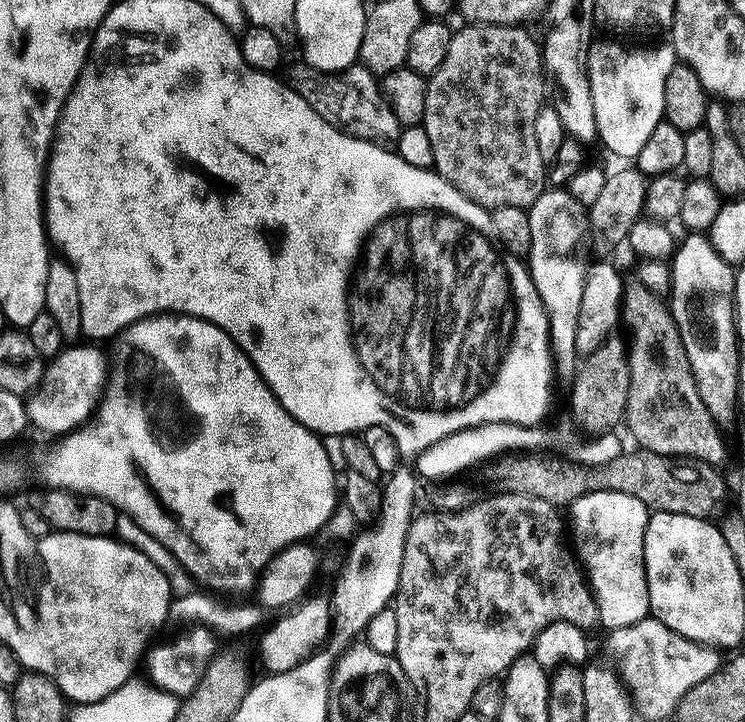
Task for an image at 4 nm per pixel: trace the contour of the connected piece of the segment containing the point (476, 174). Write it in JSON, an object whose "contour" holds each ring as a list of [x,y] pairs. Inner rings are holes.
{"contour":[[[471,24],[457,27],[453,31],[450,40],[450,50],[446,50],[446,62],[434,70],[432,76],[427,77],[428,89],[426,90],[426,114],[424,115],[423,128],[430,137],[430,147],[434,149],[434,162],[432,168],[448,184],[453,184],[460,191],[461,196],[470,198],[476,204],[493,210],[500,207],[514,206],[525,210],[532,207],[532,203],[546,191],[546,162],[544,164],[544,148],[534,139],[538,130],[538,122],[542,117],[540,107],[546,103],[544,88],[546,88],[543,58],[541,56],[541,45],[537,37],[532,37],[527,32],[527,27],[517,25],[492,25],[492,24]]]}

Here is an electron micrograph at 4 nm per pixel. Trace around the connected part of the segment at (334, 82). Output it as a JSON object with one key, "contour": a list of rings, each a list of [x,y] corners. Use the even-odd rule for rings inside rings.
{"contour":[[[297,62],[289,70],[286,80],[301,98],[322,114],[322,118],[326,118],[326,122],[340,131],[381,146],[395,145],[400,137],[402,125],[384,97],[381,81],[368,68],[353,66],[343,72],[318,72],[303,62]]]}

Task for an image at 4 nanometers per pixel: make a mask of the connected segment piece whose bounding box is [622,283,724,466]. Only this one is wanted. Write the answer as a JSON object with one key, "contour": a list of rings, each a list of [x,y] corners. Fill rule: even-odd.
{"contour":[[[635,283],[633,287],[634,294],[627,293],[622,305],[623,319],[626,322],[628,320],[633,334],[630,336],[630,394],[624,411],[626,425],[632,431],[633,438],[640,443],[637,445],[645,452],[657,452],[663,456],[687,458],[702,464],[720,466],[724,460],[724,436],[720,433],[723,431],[710,414],[706,402],[702,402],[702,394],[698,394],[698,386],[690,370],[690,358],[686,358],[686,346],[682,346],[672,309],[659,295],[650,292],[642,284]]]}

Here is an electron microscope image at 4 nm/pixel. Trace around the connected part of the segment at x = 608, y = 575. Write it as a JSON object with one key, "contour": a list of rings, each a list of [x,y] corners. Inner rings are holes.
{"contour":[[[588,492],[570,505],[570,540],[596,600],[596,614],[608,630],[629,628],[649,615],[644,569],[644,534],[650,509],[621,492]]]}

